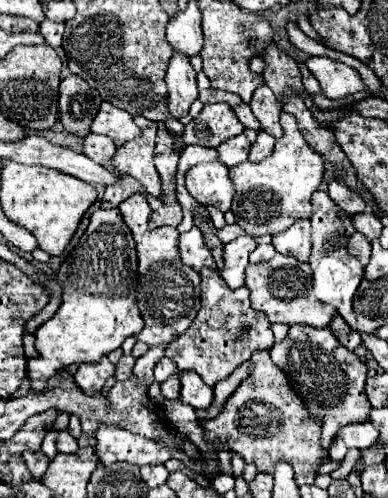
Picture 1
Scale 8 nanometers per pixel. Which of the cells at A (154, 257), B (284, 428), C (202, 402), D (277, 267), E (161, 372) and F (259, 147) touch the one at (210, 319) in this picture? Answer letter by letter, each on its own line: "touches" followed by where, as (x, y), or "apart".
A: touches (195, 313)
B: touches (257, 351)
C: touches (198, 375)
D: touches (253, 307)
E: touches (173, 361)
F: apart

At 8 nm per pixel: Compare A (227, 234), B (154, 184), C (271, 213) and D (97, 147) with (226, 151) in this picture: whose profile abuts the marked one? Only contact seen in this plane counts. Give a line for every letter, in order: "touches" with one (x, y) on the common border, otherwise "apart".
A: apart
B: apart
C: touches (238, 163)
D: apart

